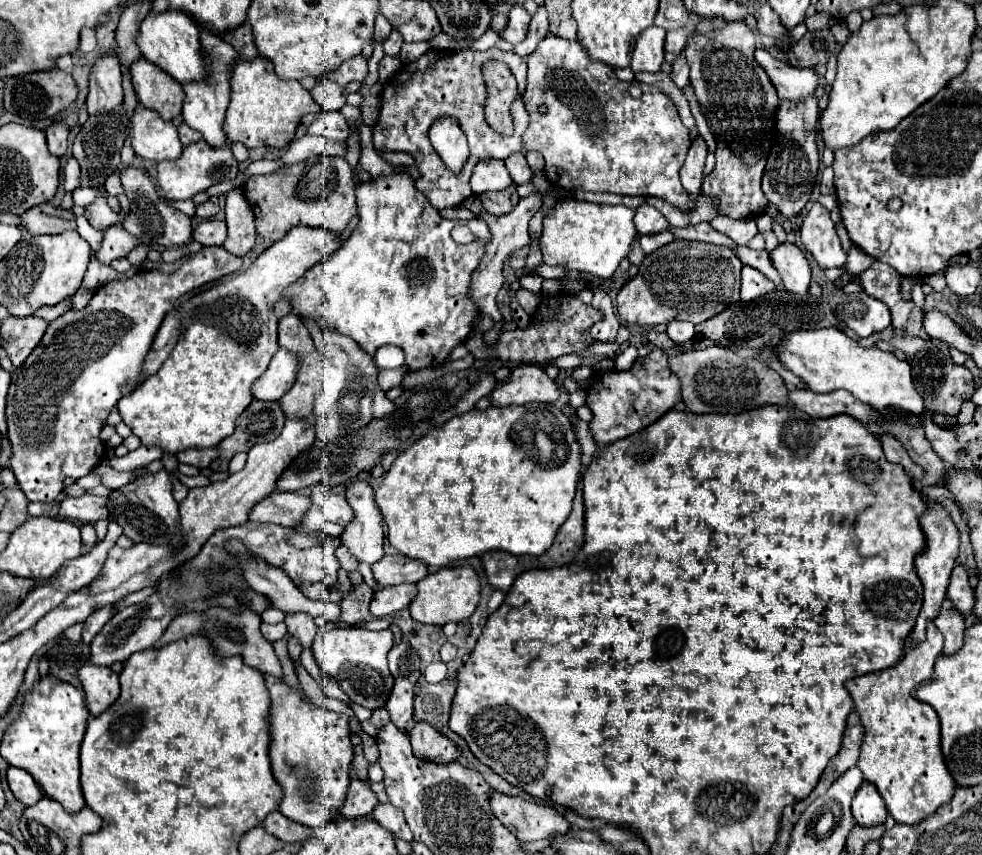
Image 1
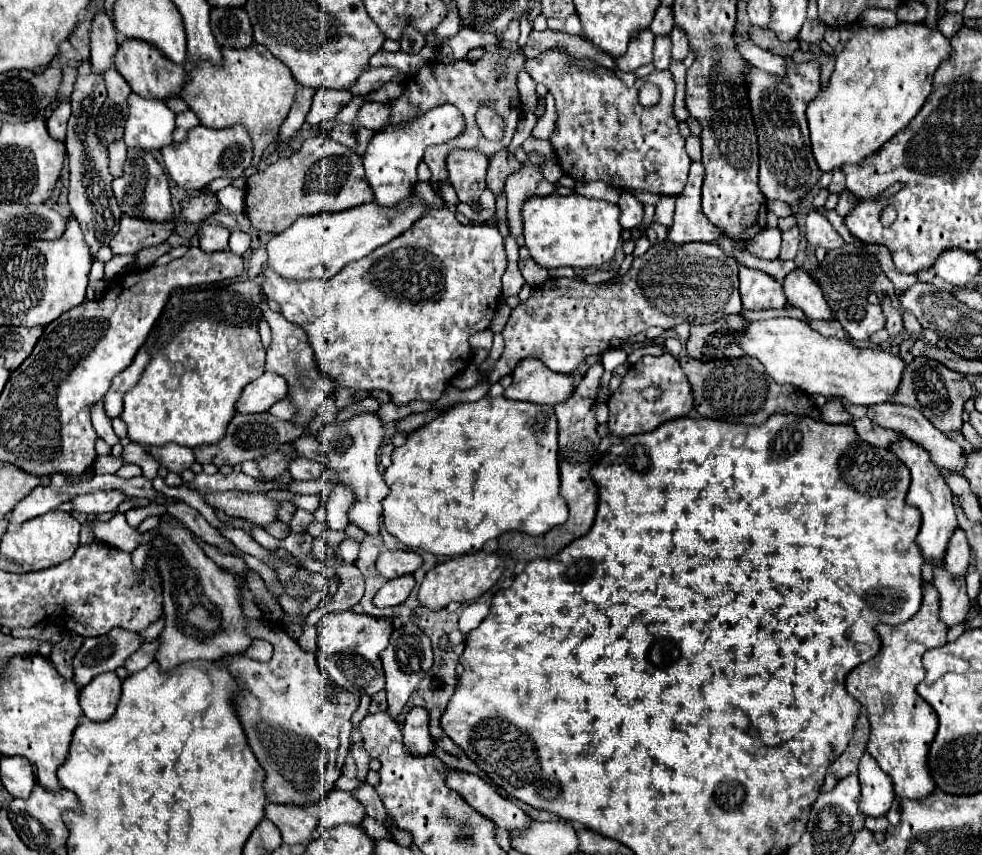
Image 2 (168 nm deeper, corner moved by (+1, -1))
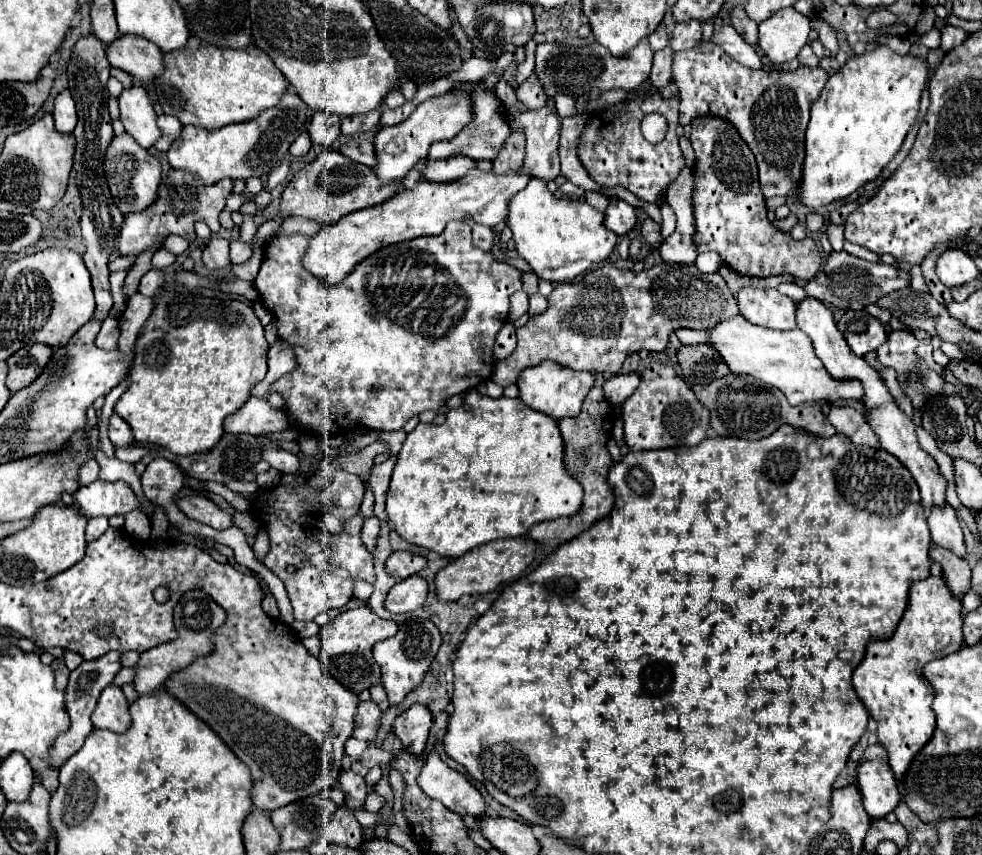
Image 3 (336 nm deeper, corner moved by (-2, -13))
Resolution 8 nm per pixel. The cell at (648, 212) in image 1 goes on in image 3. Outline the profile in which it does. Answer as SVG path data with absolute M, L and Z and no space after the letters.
M611 196L609 206L605 208L605 226L617 236L625 236L635 228L635 224L637 224L635 208L623 202L621 198Z

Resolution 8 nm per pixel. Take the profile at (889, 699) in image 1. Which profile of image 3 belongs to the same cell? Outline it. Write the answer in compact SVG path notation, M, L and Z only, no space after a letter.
M931 564L929 578L911 584L907 602L909 602L907 610L905 610L895 634L889 640L869 642L863 662L853 672L855 692L861 698L861 702L865 704L865 708L869 710L871 718L877 722L877 736L879 736L879 742L889 752L889 764L895 772L897 782L903 780L913 756L923 748L923 744L927 744L927 740L933 736L933 730L935 730L935 712L931 708L935 690L923 678L921 670L927 662L931 662L935 658L943 658L951 652L957 652L963 646L963 634L961 634L963 604L959 602L959 598L951 598L949 590L947 590L947 582L943 582L943 570L939 570L939 566Z

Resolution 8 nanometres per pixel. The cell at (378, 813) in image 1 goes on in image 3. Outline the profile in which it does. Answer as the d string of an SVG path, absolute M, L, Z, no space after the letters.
M343 770L339 776L339 788L345 794L345 802L351 808L363 808L365 796L367 796L367 786L365 780L359 774L353 774L351 770Z

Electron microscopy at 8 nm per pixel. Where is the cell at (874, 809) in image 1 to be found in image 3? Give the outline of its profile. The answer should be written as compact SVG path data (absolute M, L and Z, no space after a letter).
M871 744L865 750L857 770L857 786L863 796L863 806L871 818L885 818L899 804L899 786L891 774L883 744Z

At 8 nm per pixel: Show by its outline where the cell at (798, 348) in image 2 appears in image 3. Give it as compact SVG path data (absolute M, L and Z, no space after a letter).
M735 314L709 330L707 344L721 354L723 362L729 366L733 374L749 374L757 380L767 382L769 386L779 388L793 406L807 400L833 402L837 398L855 400L863 396L863 386L859 382L851 382L851 380L837 382L827 374L823 362L819 362L813 350L811 338L807 338L807 334L799 332L797 328L791 332L769 330L769 328L753 326L743 316Z

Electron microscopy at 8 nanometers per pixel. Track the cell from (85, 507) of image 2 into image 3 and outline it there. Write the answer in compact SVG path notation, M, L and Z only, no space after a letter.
M95 480L87 486L79 486L73 494L81 512L87 518L93 516L115 516L127 514L131 510L141 508L141 500L135 496L127 482L105 482Z

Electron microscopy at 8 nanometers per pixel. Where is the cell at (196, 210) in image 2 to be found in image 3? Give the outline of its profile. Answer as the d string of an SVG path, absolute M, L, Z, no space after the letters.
M171 168L169 174L163 178L159 186L159 198L155 206L149 206L147 210L135 212L135 214L125 214L123 220L123 230L119 234L119 250L123 256L127 254L139 254L151 244L159 242L167 234L179 234L185 240L193 242L195 240L195 222L201 220L205 222L211 232L219 232L219 212L223 210L229 194L233 190L233 180L225 178L223 182L217 182L215 186L203 186L195 178L195 174L183 174L183 170Z

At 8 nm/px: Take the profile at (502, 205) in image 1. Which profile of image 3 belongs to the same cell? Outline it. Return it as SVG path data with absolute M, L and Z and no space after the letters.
M517 130L517 132L511 132L511 138L507 138L507 144L493 160L493 170L495 172L517 170L521 168L523 158L525 158L525 138L523 138L523 132Z

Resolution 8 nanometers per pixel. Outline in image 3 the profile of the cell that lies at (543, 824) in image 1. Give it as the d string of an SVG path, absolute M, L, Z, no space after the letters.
M429 752L421 770L419 786L429 798L439 800L443 806L457 814L483 816L485 800L479 790L457 770L451 770L435 752Z

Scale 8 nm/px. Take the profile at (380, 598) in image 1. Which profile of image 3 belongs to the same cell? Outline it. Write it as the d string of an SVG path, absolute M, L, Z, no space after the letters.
M411 576L407 580L397 582L385 600L385 608L393 614L403 614L403 612L413 612L417 610L425 598L427 598L427 582L421 576Z

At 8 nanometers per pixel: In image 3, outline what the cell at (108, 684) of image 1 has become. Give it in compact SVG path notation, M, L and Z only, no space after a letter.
M109 684L97 702L93 712L93 726L111 732L125 732L131 726L129 702L119 686Z

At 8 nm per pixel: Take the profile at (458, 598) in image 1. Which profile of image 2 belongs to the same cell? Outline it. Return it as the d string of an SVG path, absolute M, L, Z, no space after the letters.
M470 552L466 556L458 556L458 558L450 558L446 562L440 562L438 566L434 566L418 592L418 600L424 608L428 610L444 610L450 602L472 602L476 598L480 598L486 590L490 590L496 580L500 578L504 570L504 558L500 558L498 554L486 554L486 552Z

